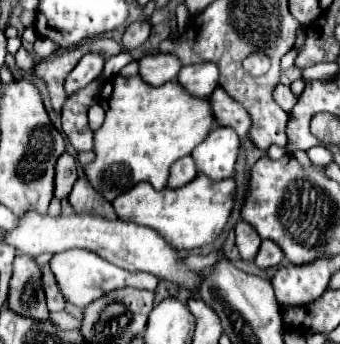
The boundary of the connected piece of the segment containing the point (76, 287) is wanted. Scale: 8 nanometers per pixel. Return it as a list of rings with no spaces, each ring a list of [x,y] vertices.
[[[69,249],[65,253],[57,253],[51,259],[51,271],[57,279],[57,285],[61,289],[61,293],[65,295],[65,299],[77,307],[87,307],[89,303],[93,303],[95,299],[99,299],[101,295],[107,295],[109,291],[121,289],[121,287],[137,287],[137,289],[149,289],[153,291],[157,287],[157,279],[149,273],[137,271],[137,273],[129,273],[121,267],[115,267],[113,263],[101,259],[97,253],[91,253],[87,249]]]

